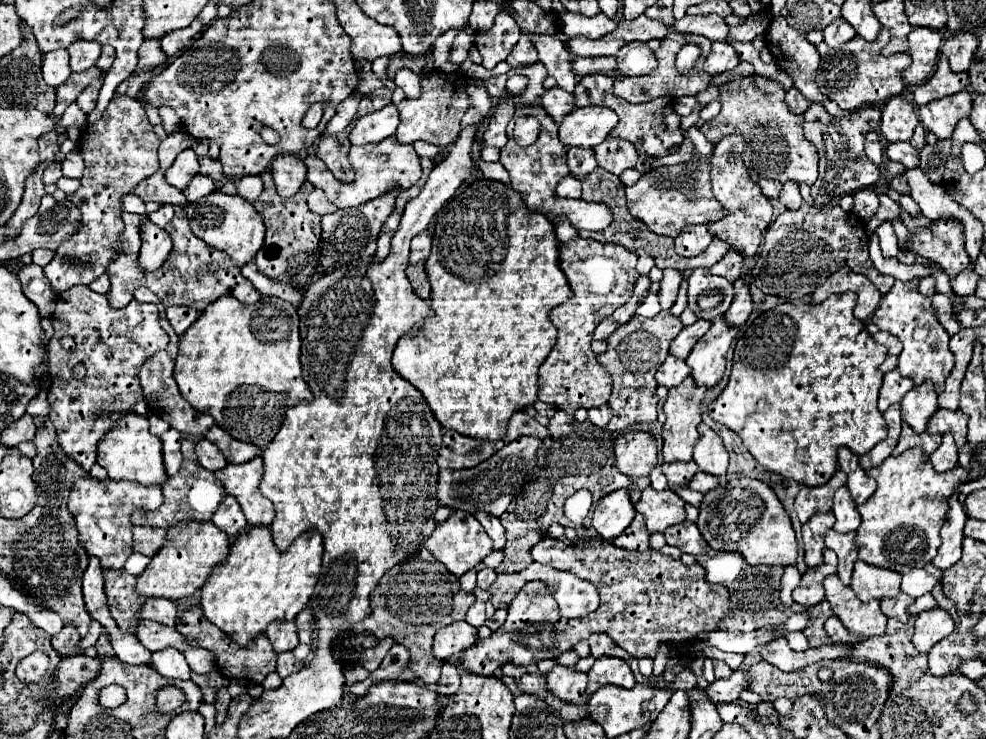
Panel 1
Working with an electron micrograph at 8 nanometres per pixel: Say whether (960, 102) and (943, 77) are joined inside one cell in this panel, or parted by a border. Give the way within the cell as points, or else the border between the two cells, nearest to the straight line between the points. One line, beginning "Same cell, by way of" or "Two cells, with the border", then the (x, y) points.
Two cells, with the border (917, 107), (922, 107), (927, 103), (931, 103), (931, 101), (954, 95), (968, 88)

